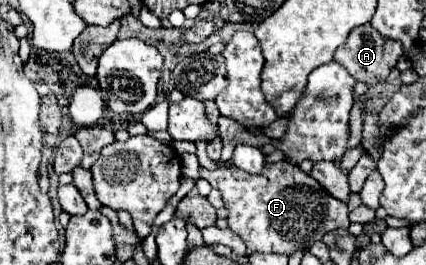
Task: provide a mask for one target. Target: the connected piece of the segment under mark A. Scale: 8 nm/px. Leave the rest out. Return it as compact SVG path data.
M362 24L362 26L358 26L358 28L354 28L350 32L346 44L342 44L338 48L338 52L334 54L334 60L338 60L358 82L366 82L368 86L374 86L376 82L382 82L382 80L388 78L390 70L396 68L396 64L402 58L402 54L404 54L402 42L384 38L370 24Z

